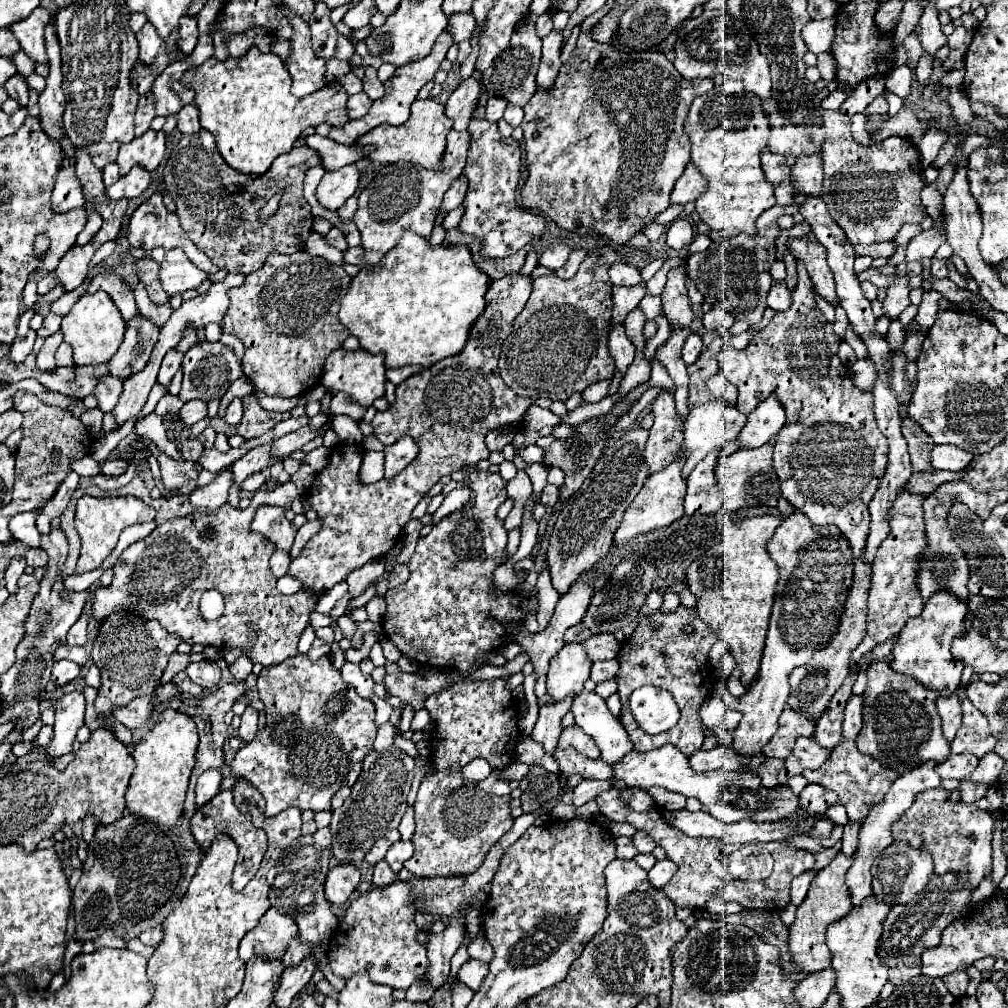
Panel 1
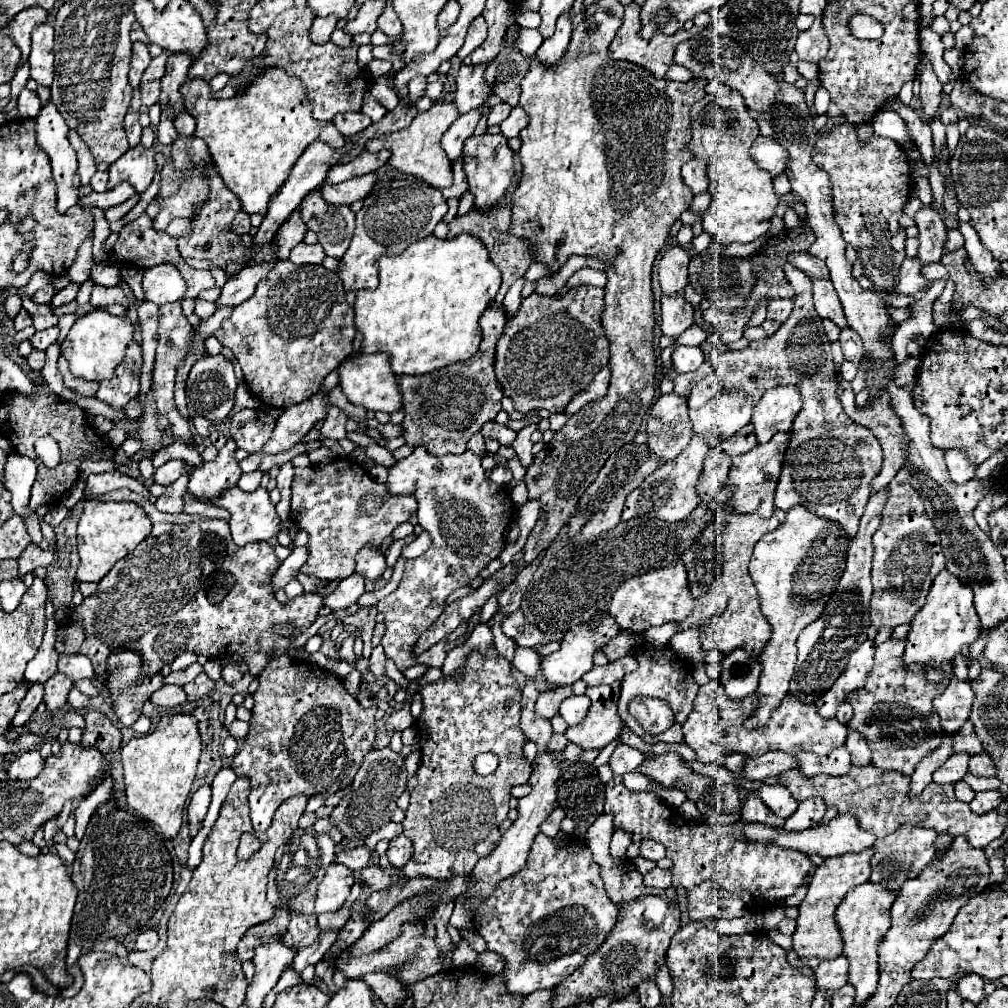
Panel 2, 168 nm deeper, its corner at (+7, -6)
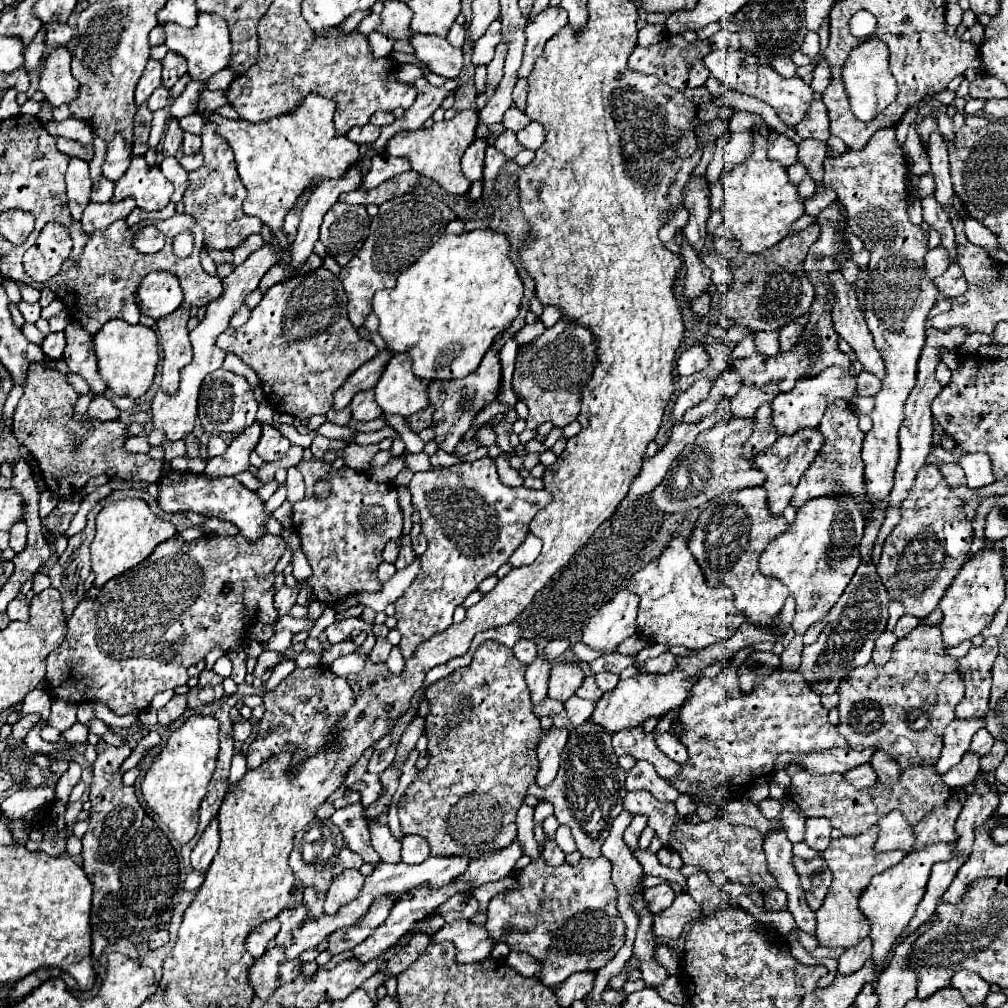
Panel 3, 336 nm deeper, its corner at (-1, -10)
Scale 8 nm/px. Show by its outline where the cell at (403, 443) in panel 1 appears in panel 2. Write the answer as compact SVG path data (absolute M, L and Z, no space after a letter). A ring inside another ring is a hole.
M418 445L410 457L396 461L396 465L390 467L390 471L388 471L390 491L394 495L416 497L418 523L432 537L432 545L426 551L426 555L422 555L418 559L408 559L404 565L404 577L402 577L398 589L394 593L390 593L388 597L384 597L382 601L378 601L378 605L376 605L376 609L384 613L384 623L386 623L386 635L382 637L384 653L386 653L386 657L394 659L394 663L400 671L404 671L416 663L426 663L428 667L442 667L442 661L446 657L446 643L460 639L466 625L458 627L458 631L454 631L454 635L446 637L442 643L434 645L430 651L426 651L422 655L414 655L414 651L412 651L416 639L422 635L422 631L426 631L442 615L442 611L446 607L446 603L444 603L446 597L454 589L466 587L488 565L488 561L492 561L500 555L500 551L506 545L504 533L508 531L510 523L514 521L514 509L510 507L510 499L508 499L510 493L508 493L506 485L496 485L488 479L486 471L482 469L480 459L482 457L472 451L464 451L462 455L436 457L436 455L430 455L426 451L426 447Z

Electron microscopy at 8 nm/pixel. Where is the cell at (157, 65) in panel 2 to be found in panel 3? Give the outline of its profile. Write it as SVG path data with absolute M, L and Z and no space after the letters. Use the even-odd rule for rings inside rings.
M172 51L162 59L162 67L164 67L162 85L168 87L168 89L186 73L186 61L180 55L172 53Z

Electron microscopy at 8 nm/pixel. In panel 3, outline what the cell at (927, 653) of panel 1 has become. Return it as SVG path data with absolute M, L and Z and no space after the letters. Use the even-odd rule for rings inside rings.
M998 541L992 549L982 551L976 559L968 561L946 595L940 599L940 609L944 619L940 621L942 631L942 643L946 649L960 645L964 639L972 639L974 635L980 635L990 623L996 613L996 609L1004 601L1004 577L1002 577L1002 543Z

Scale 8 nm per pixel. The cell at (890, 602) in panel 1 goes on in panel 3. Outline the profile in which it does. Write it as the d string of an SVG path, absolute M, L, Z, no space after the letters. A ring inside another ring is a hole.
M926 465L918 471L908 497L902 503L900 523L892 529L882 545L878 575L888 587L890 597L898 599L906 615L930 615L944 591L950 587L972 545L972 521L962 511L962 501L950 491L942 473Z

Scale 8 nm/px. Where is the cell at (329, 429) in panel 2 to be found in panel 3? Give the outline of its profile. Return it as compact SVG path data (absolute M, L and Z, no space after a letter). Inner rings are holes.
M360 391L354 395L354 399L348 405L352 409L352 421L370 421L382 415L382 409L374 401L374 391Z

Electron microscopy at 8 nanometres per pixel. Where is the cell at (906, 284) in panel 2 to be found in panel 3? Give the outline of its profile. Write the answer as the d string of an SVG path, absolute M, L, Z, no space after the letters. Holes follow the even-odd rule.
M936 247L936 249L930 249L926 253L926 259L924 259L924 269L926 269L926 275L930 275L930 279L938 277L942 271L946 271L948 267L948 253L942 249L942 247Z

